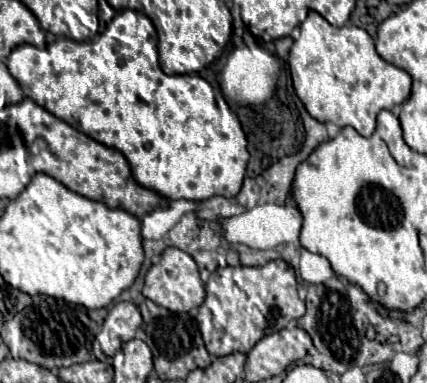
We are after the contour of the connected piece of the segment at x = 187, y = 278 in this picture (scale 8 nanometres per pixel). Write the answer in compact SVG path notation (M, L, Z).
M168 247L162 253L160 261L156 265L152 265L146 273L144 297L154 301L160 307L166 307L172 313L188 313L190 309L196 309L198 305L202 305L204 295L206 295L204 293L204 283L200 279L196 261L188 253L184 253L176 247Z

